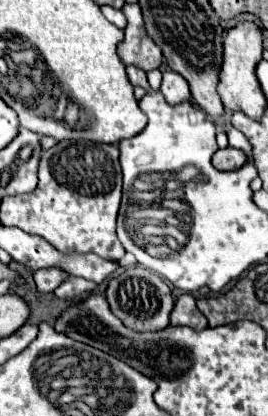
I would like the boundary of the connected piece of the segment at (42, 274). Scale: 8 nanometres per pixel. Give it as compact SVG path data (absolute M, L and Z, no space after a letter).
M41 269L35 273L35 283L41 293L51 293L63 283L65 277L67 275L61 269Z

